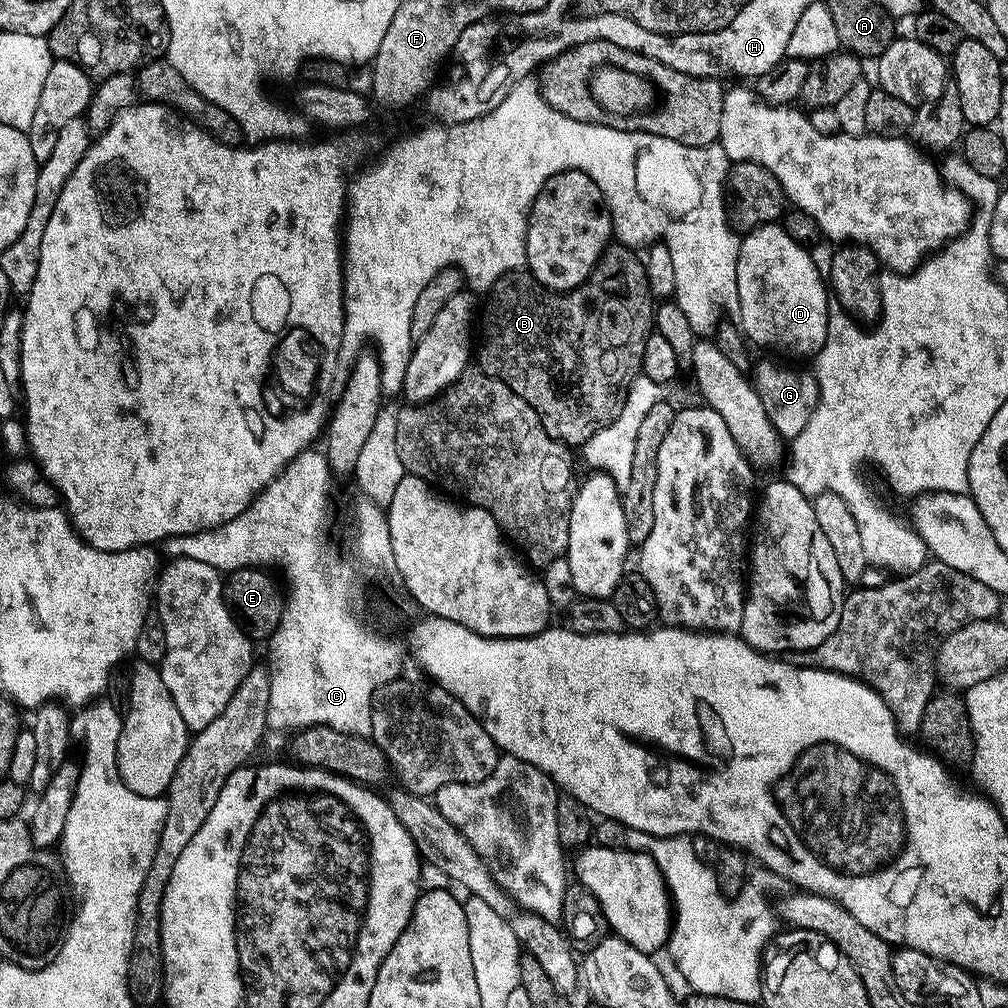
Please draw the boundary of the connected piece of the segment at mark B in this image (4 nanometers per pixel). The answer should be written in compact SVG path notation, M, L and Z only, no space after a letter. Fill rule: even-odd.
M612 242L587 280L569 292L544 288L527 270L507 272L487 289L478 312L474 360L479 371L498 378L538 414L546 434L569 446L590 440L597 429L620 416L629 385L641 371L648 333L654 328L654 297L648 287L641 257L631 247Z

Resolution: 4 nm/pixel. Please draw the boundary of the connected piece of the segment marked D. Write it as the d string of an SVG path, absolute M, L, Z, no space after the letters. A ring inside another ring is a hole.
M783 223L759 224L741 239L737 262L738 300L741 318L738 321L745 337L764 348L777 348L792 356L815 357L822 350L828 333L830 292L825 277L820 276L809 249L788 233Z

